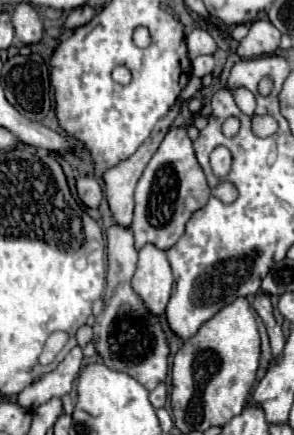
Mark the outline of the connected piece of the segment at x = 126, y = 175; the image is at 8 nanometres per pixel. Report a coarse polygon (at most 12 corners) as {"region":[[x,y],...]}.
{"region":[[181,102],[153,128],[133,156],[103,174],[119,226],[129,228],[133,192],[149,158],[179,114]]}

